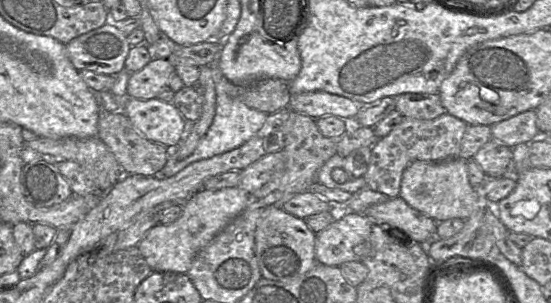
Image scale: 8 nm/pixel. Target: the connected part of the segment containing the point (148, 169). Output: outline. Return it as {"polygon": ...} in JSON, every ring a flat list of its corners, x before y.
{"polygon":[[94,91,94,96,99,107,97,137,114,154,124,174,153,177,160,172,170,157,171,149,146,139,135,129,124,112,111,113,106,111,103,107,101,92]]}

